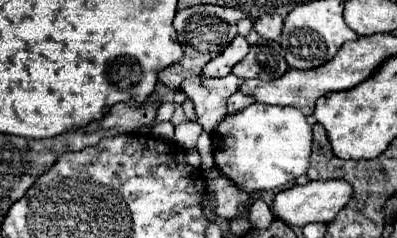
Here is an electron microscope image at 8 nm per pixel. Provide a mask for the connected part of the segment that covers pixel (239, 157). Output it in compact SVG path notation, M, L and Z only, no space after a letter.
M253 102L243 112L225 116L223 122L211 132L211 140L213 140L215 166L219 168L219 172L227 176L239 190L251 194L257 190L275 190L275 188L295 184L295 178L303 176L309 168L313 136L311 136L311 126L307 118L297 108Z

